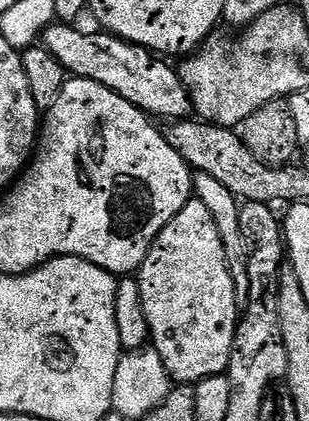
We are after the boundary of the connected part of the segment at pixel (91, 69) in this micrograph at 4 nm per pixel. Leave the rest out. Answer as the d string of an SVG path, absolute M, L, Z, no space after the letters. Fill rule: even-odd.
M56 21L47 27L41 35L41 45L61 64L68 75L82 78L84 82L96 82L109 88L117 96L129 100L144 115L164 118L170 124L192 117L191 97L185 88L178 69L170 66L166 57L153 50L146 50L141 44L116 38L114 34L98 32L90 34L87 30L78 30L75 24Z

